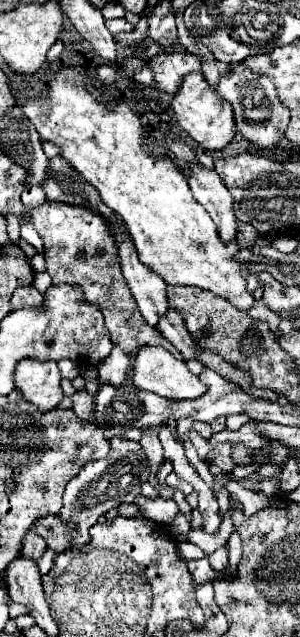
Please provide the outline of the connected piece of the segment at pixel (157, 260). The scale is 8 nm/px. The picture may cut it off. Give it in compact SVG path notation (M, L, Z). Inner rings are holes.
M61 68L59 72L55 72L55 78L51 86L47 86L47 92L49 94L45 98L29 100L19 108L37 128L41 140L49 140L59 146L61 156L73 164L73 168L83 176L83 180L87 180L99 190L101 200L121 214L129 234L135 240L139 260L145 266L153 268L153 272L157 272L167 284L197 286L229 300L231 304L235 304L235 308L247 312L253 320L269 324L269 330L279 338L281 316L277 316L277 312L273 312L263 300L255 300L253 294L247 290L247 276L243 274L243 264L249 260L237 260L237 252L241 250L239 244L235 240L229 244L221 240L211 216L205 212L205 208L201 208L201 204L197 204L197 200L193 200L193 192L187 184L185 174L167 156L155 158L151 154L151 140L145 136L139 116L131 112L125 102L115 102L113 108L117 110L107 110L105 104L97 102L87 86L85 68Z

